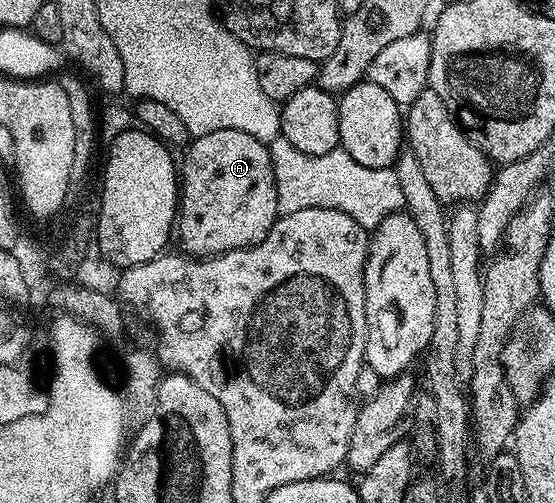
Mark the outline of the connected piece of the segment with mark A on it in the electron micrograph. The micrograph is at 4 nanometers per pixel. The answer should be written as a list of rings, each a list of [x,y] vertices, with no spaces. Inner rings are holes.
[[[213,130],[204,136],[194,137],[186,145],[185,151],[187,151],[187,157],[181,160],[181,195],[177,205],[177,236],[179,232],[179,240],[183,243],[182,251],[195,258],[206,258],[222,256],[224,252],[232,252],[238,248],[252,248],[254,244],[261,243],[281,215],[277,206],[277,186],[273,178],[270,147],[264,141],[253,138],[253,134],[245,134],[245,130]]]

